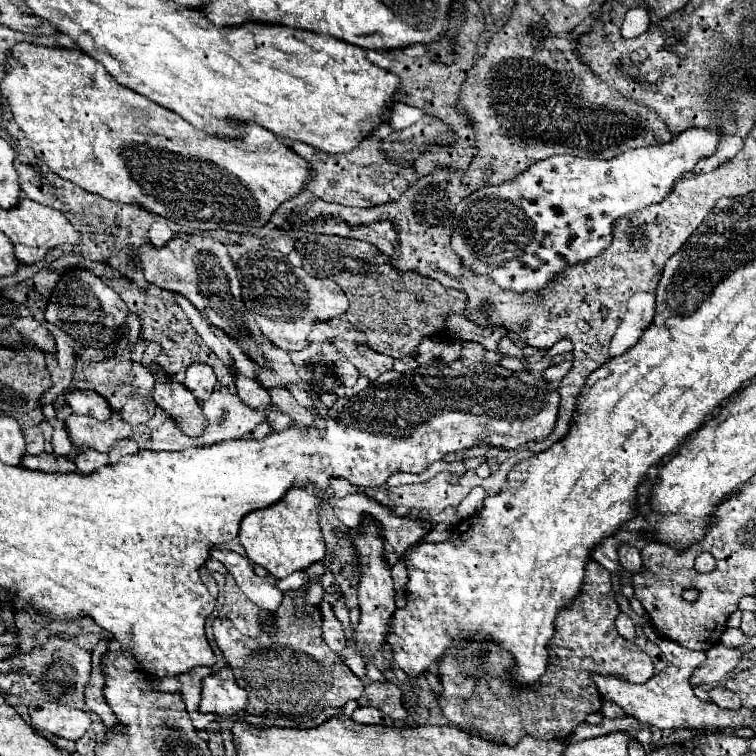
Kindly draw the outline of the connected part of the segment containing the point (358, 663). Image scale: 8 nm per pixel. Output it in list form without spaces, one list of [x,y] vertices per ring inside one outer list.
[[[352,646],[346,648],[346,664],[348,664],[348,668],[362,680],[364,686],[370,684],[370,678],[366,676],[366,662],[362,660],[362,656],[360,656],[358,652],[354,652]]]

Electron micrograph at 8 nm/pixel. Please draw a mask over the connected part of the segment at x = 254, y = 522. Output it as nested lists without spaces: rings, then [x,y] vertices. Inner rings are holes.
[[[290,488],[282,502],[246,514],[240,524],[238,538],[246,550],[248,560],[268,570],[276,580],[282,580],[296,570],[306,570],[310,564],[320,562],[326,554],[318,522],[320,502],[322,500],[306,488]]]

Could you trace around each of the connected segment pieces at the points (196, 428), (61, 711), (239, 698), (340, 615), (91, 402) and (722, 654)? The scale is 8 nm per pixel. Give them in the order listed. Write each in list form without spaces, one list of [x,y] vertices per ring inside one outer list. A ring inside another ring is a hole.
[[[158,372],[152,398],[156,406],[162,408],[188,438],[202,436],[202,432],[206,430],[202,408],[192,392],[188,392],[180,382],[174,382],[164,372]]]
[[[32,704],[30,706],[32,726],[50,732],[66,740],[78,740],[90,726],[90,714],[86,710],[74,710],[64,704]]]
[[[224,668],[202,682],[202,700],[198,710],[204,714],[214,712],[222,718],[228,718],[244,710],[246,702],[246,690],[236,684],[232,670]]]
[[[340,598],[340,600],[334,602],[334,614],[336,614],[336,618],[342,622],[344,632],[346,632],[346,638],[348,638],[350,644],[352,644],[352,628],[350,628],[350,622],[348,622],[348,608],[344,606],[344,598]]]
[[[74,390],[66,396],[66,400],[68,400],[70,408],[74,410],[74,414],[92,416],[96,420],[108,420],[110,418],[110,412],[112,412],[110,404],[102,396],[90,392],[90,390]]]
[[[720,642],[714,646],[714,648],[710,648],[708,652],[706,652],[706,662],[700,666],[700,670],[704,670],[704,674],[694,674],[692,678],[690,678],[690,684],[692,686],[698,686],[698,684],[702,684],[702,682],[706,682],[706,684],[716,684],[720,678],[724,678],[724,676],[728,676],[736,666],[738,666],[738,662],[744,658],[744,654],[738,650],[738,648],[726,648],[726,646],[722,646]]]

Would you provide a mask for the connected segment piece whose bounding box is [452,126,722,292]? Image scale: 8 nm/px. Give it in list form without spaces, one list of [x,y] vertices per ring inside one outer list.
[[[720,126],[690,128],[666,144],[628,150],[612,160],[584,160],[578,156],[550,156],[540,160],[526,172],[518,174],[510,184],[480,188],[456,206],[456,218],[462,218],[462,222],[454,228],[452,250],[470,264],[474,272],[490,276],[506,290],[540,290],[568,264],[584,262],[608,248],[612,242],[612,224],[618,216],[662,202],[686,172],[690,172],[702,158],[716,154],[720,136]]]

